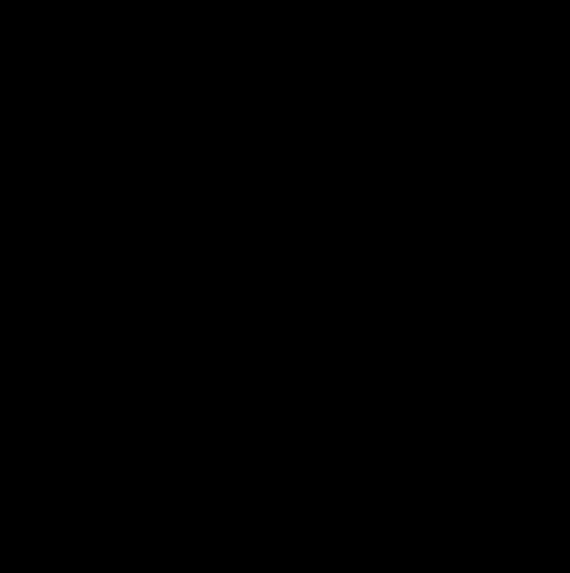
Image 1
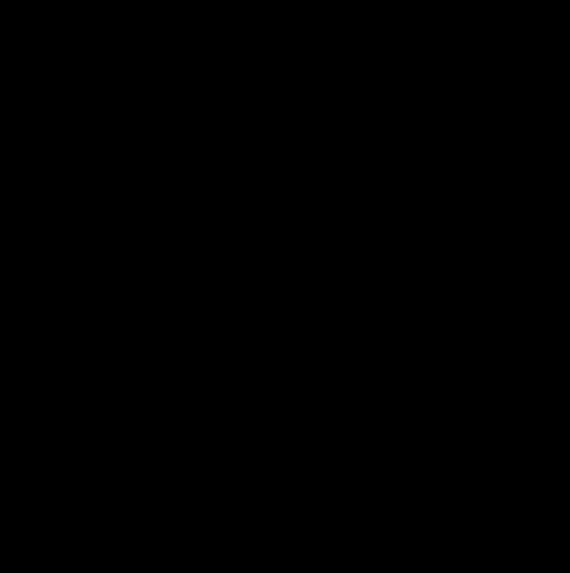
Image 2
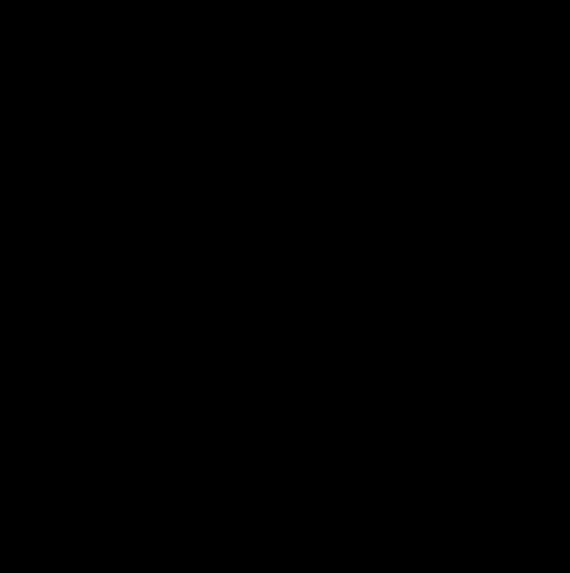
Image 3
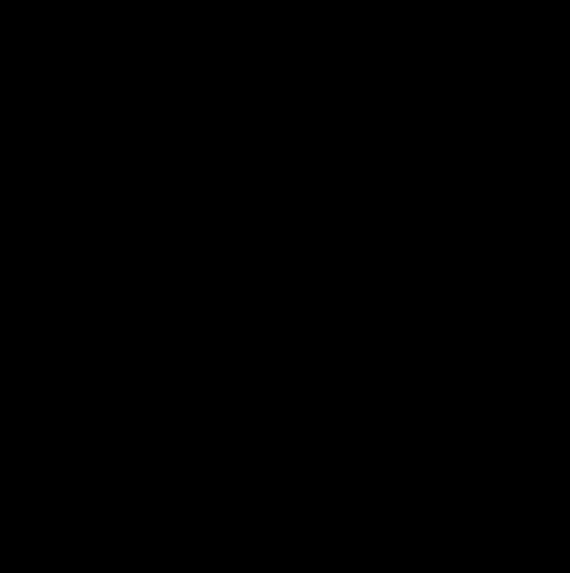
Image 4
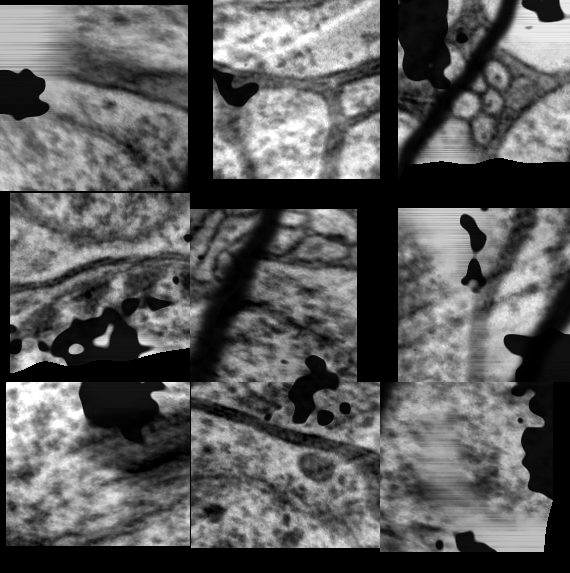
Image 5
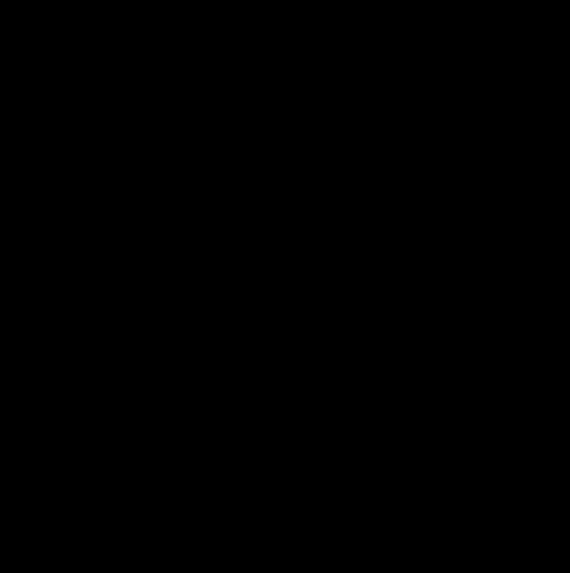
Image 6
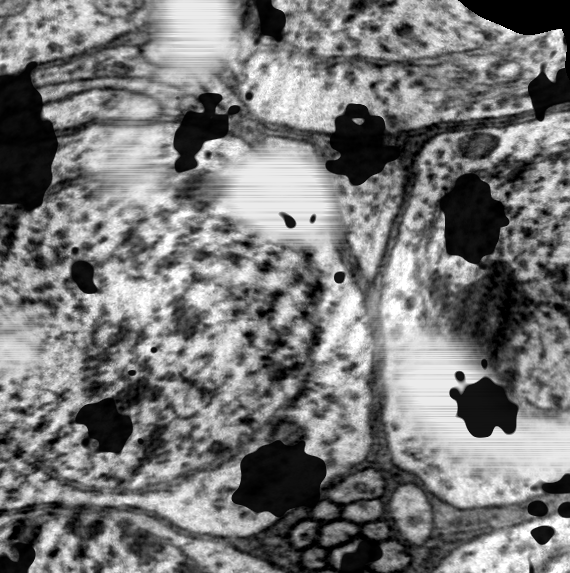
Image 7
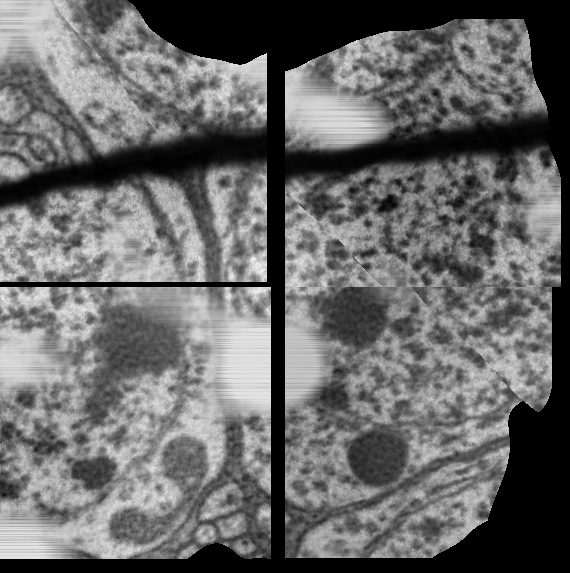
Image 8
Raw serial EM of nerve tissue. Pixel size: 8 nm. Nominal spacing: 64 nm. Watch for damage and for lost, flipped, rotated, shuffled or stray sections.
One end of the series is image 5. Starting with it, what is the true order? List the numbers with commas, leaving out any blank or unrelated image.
5, 7, 8

